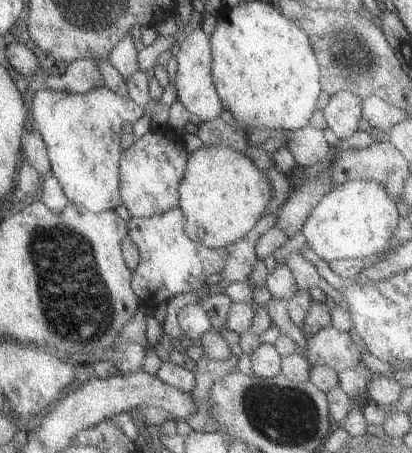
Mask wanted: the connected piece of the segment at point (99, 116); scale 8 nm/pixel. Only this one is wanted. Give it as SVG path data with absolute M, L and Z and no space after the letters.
M103 86L84 93L39 88L29 109L33 128L47 148L50 171L68 202L92 213L113 211L121 205L118 191L121 126L123 122L134 123L142 116L142 108Z

